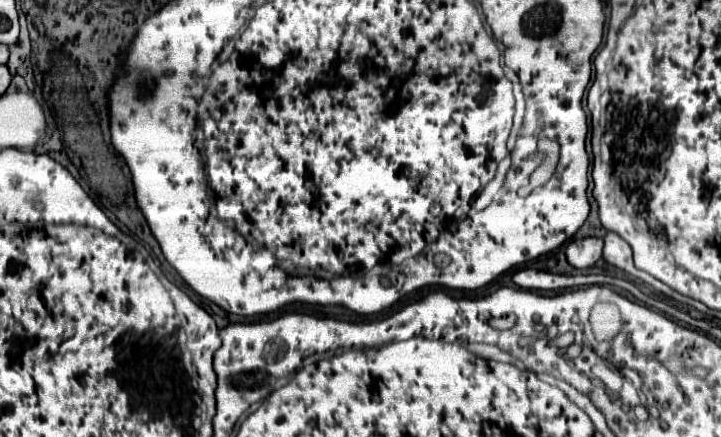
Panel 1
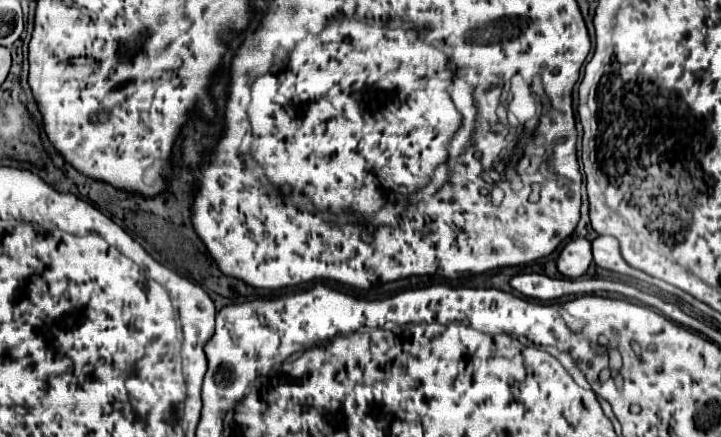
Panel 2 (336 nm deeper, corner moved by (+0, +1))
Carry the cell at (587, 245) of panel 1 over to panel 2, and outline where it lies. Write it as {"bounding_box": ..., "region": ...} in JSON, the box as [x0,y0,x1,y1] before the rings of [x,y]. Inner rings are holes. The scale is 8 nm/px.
{"bounding_box":[556,239,592,279],"region":[[[572,239],[564,245],[556,265],[564,277],[576,279],[586,273],[592,263],[592,245],[588,239]]]}

